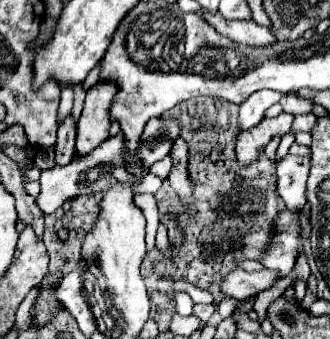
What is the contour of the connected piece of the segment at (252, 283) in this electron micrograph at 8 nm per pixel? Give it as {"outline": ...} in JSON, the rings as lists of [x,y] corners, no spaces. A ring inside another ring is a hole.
{"outline":[[[231,270],[221,280],[221,292],[231,298],[251,298],[257,296],[257,292],[271,288],[277,280],[279,280],[277,274],[271,274],[269,270],[259,270],[259,272]]]}

